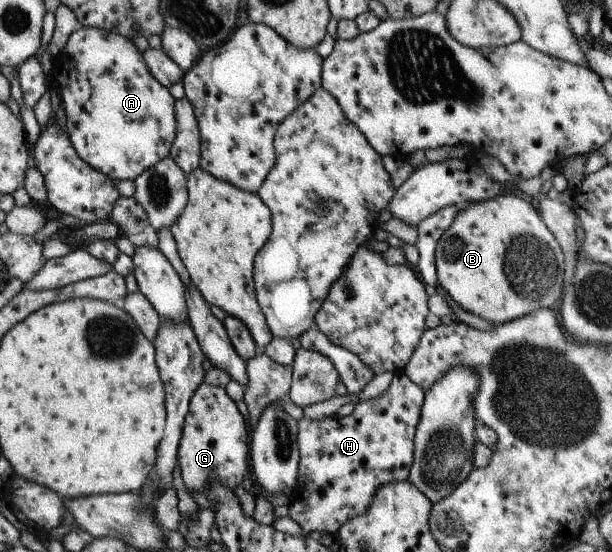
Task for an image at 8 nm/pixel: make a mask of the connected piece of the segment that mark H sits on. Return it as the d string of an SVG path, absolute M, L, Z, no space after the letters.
M402 371L393 374L388 388L381 394L374 398L358 400L350 415L329 416L323 421L302 417L297 421L298 469L295 485L286 505L286 515L292 518L304 533L336 533L343 523L365 513L380 486L407 479L413 460L413 435L420 417L423 392Z

